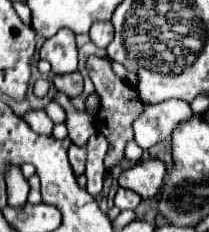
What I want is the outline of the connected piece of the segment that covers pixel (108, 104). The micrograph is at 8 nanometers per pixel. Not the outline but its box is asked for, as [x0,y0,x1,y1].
[86,56,142,168]

